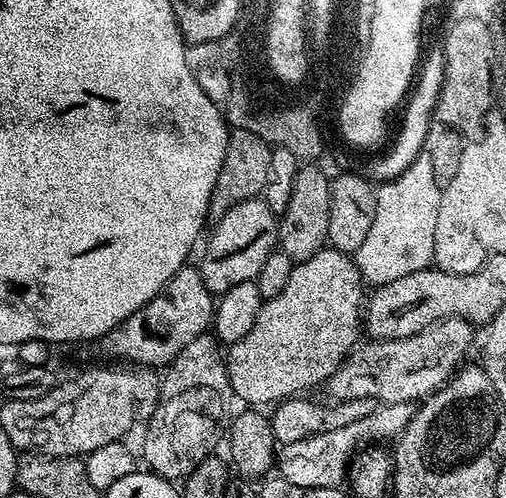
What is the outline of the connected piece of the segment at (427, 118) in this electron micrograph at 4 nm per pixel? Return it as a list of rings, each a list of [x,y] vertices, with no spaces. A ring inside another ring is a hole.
[[[436,45],[430,50],[428,48],[419,63],[418,72],[404,106],[406,109],[403,115],[403,123],[391,151],[371,160],[367,165],[368,170],[365,173],[370,180],[382,183],[399,177],[415,161],[417,156],[424,152],[431,135],[438,93],[441,90],[445,73],[445,48],[441,45]]]

